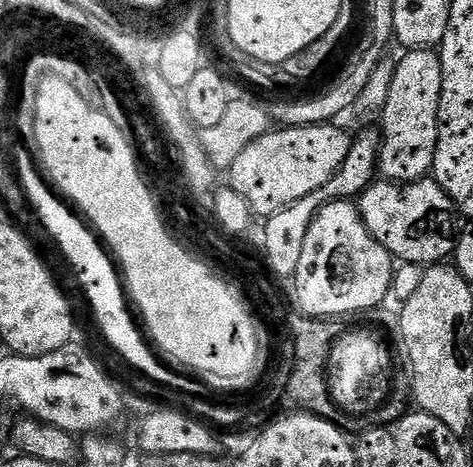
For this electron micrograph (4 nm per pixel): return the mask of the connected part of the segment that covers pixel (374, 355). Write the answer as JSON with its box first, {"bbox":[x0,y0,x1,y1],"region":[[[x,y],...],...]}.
{"bbox":[328,330,390,415],"region":[[[347,330],[330,348],[328,382],[330,396],[339,411],[348,415],[372,413],[390,397],[390,351],[378,335],[370,331]]]}

